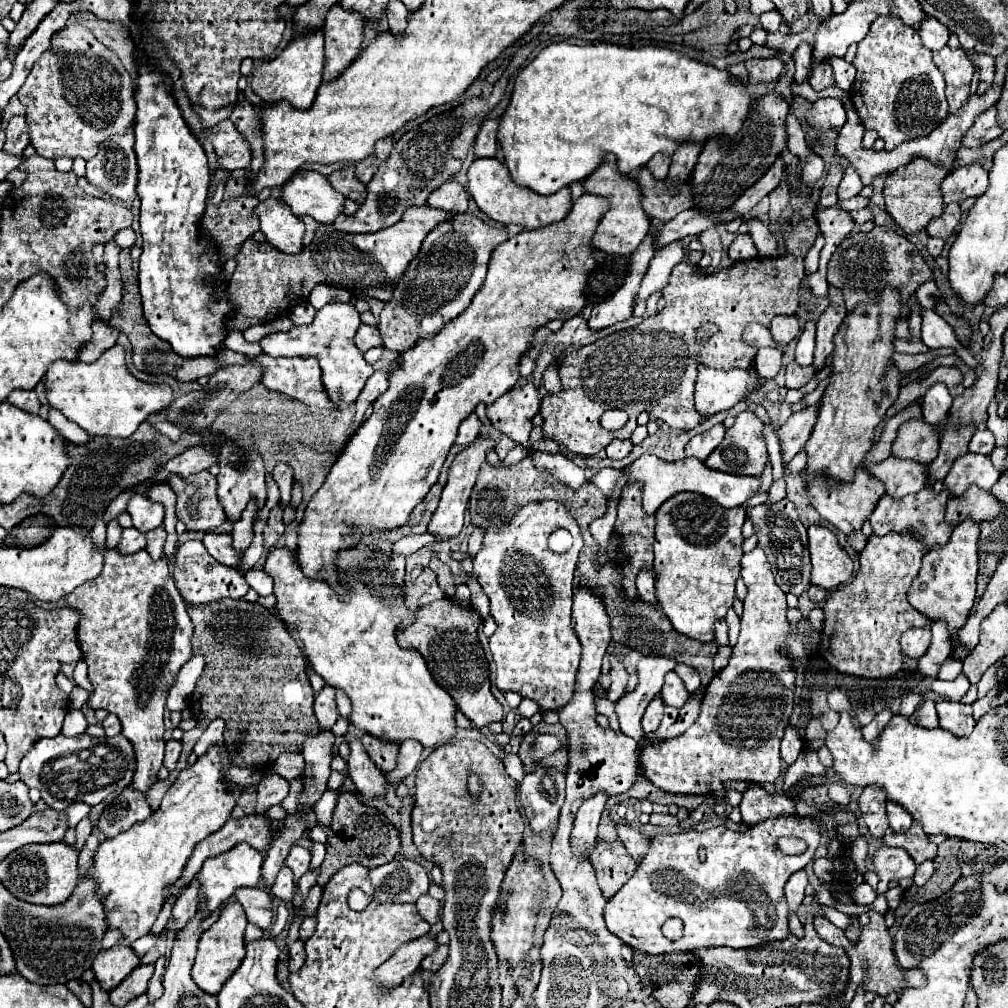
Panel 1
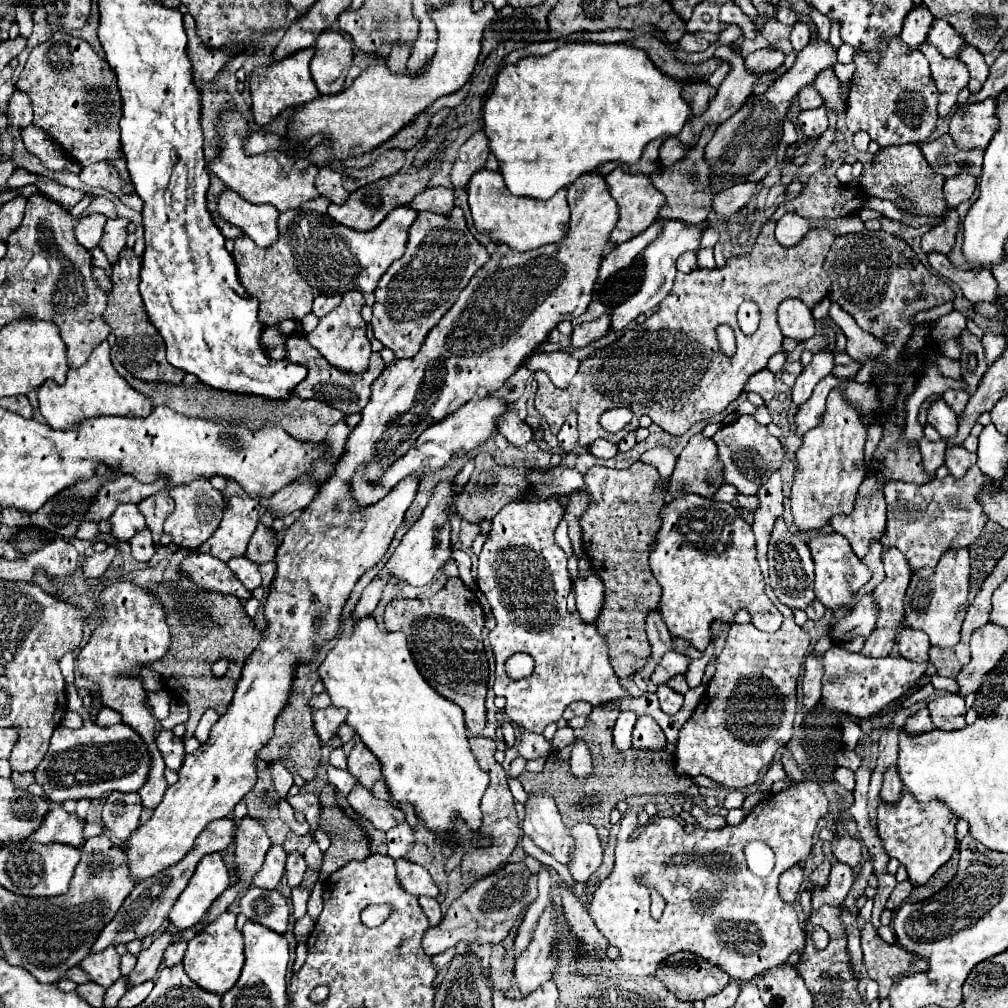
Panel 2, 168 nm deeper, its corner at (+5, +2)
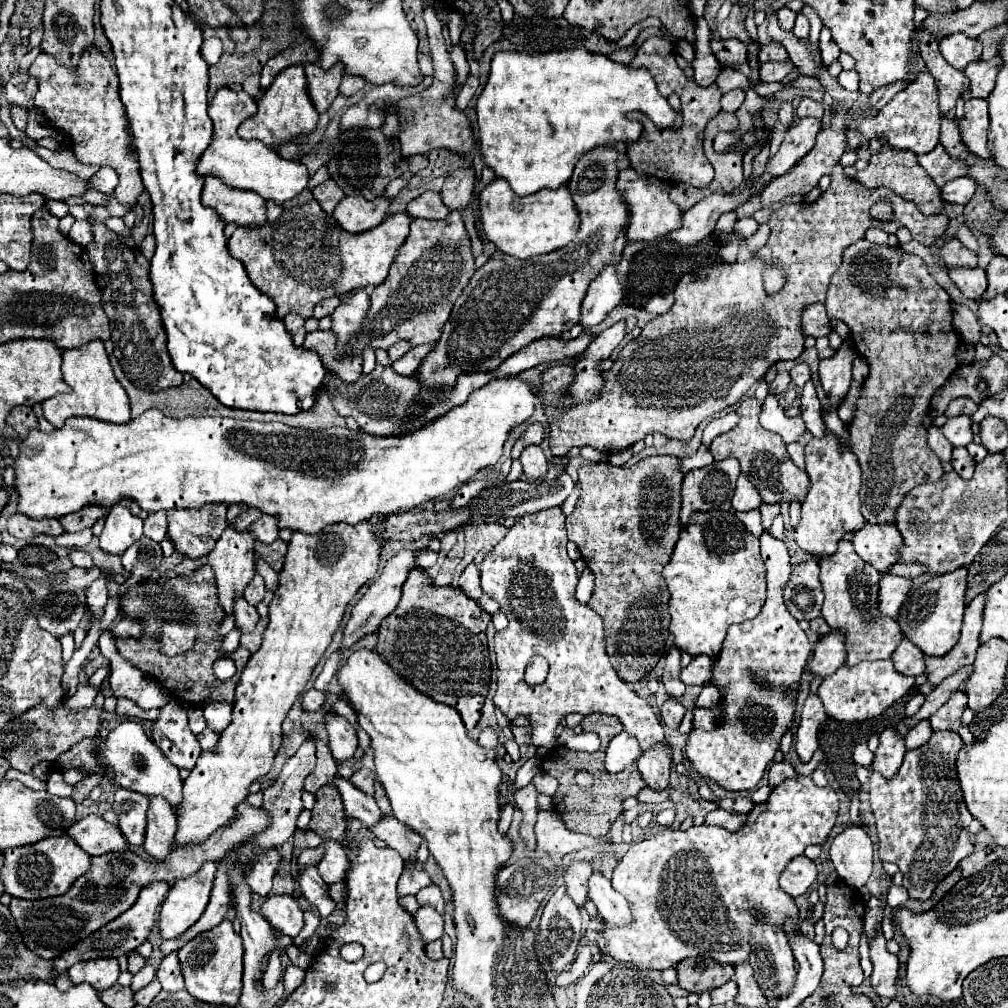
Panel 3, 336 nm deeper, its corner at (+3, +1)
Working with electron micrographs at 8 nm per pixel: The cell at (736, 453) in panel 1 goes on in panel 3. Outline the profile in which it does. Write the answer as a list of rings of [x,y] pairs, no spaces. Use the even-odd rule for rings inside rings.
[[[756,397],[744,399],[740,403],[740,407],[736,409],[736,413],[740,415],[738,425],[732,431],[714,437],[714,441],[710,443],[710,451],[714,455],[714,461],[726,459],[726,457],[738,459],[742,473],[760,491],[760,497],[764,503],[782,503],[782,501],[794,501],[794,499],[802,501],[802,497],[806,497],[806,489],[810,485],[808,475],[802,469],[798,469],[794,465],[794,461],[788,457],[782,437],[772,433],[772,431],[766,431],[760,425],[760,421],[758,421],[758,415],[760,415],[758,399]]]

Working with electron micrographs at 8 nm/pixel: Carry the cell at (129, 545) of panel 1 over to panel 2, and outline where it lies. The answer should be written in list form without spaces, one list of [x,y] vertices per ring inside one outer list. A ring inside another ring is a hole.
[[[108,546],[104,552],[96,552],[94,556],[90,558],[84,558],[82,560],[82,574],[86,578],[100,578],[106,568],[110,566],[112,558],[118,554],[118,548],[116,546]]]

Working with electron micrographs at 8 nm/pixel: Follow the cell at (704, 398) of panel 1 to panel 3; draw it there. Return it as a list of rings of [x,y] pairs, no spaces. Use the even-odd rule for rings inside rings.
[[[778,373],[774,377],[774,381],[770,383],[770,395],[780,395],[782,391],[786,391],[788,385],[790,385],[790,375],[788,373]]]

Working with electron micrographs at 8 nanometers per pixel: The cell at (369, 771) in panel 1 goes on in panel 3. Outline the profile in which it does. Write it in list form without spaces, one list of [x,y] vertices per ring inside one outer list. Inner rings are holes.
[[[384,815],[376,825],[370,827],[370,831],[378,839],[388,843],[388,847],[396,849],[404,859],[416,857],[416,849],[420,845],[420,835],[414,829],[410,829],[406,823],[398,821],[396,817]]]

